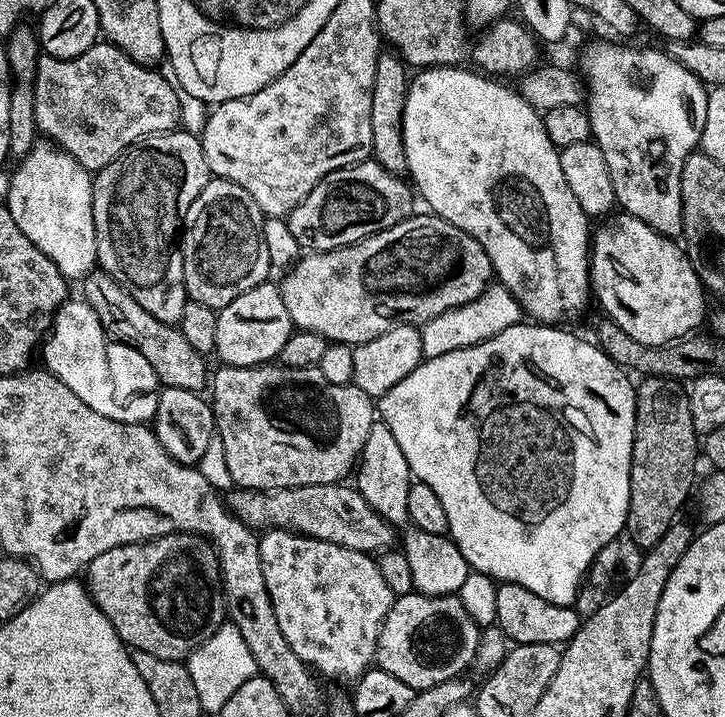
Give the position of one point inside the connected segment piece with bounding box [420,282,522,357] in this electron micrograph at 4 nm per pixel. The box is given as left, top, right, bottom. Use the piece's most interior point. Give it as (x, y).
(495, 308)

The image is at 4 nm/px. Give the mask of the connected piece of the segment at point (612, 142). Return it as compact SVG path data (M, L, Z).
M600 40L597 44L588 44L584 48L584 53L580 56L580 68L578 72L586 81L586 111L591 139L602 150L602 158L606 158L606 166L610 170L610 182L614 182L614 194L619 207L627 215L638 218L646 222L655 230L664 236L673 238L679 237L684 231L682 226L682 198L680 197L680 175L682 174L682 162L699 145L700 127L706 122L706 102L708 101L708 88L704 81L696 77L696 74L690 71L686 66L682 66L676 59L668 53L663 47L660 48L631 48L631 43L616 42L620 44L611 44L608 40Z

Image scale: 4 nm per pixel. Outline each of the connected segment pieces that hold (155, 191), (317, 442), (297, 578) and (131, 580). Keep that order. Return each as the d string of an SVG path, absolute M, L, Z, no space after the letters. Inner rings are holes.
M183 130L159 132L153 136L142 136L139 140L133 140L123 150L117 151L115 158L105 168L101 168L99 172L95 173L92 182L92 209L94 210L94 226L96 227L96 258L99 267L106 274L110 274L110 278L114 278L114 282L123 286L130 294L130 298L134 298L134 302L138 302L138 306L142 306L142 310L154 314L154 318L158 322L166 322L173 326L179 325L182 318L182 306L189 300L188 291L184 289L184 268L180 264L178 233L182 228L184 211L192 205L194 198L198 198L200 191L208 185L209 179L210 173L206 154L200 145L199 135Z
M269 362L267 364L255 364L254 366L230 366L225 364L217 367L210 376L210 403L212 413L216 419L215 435L218 437L218 444L224 447L224 464L228 467L228 476L232 480L265 480L268 486L295 486L298 484L335 484L343 481L344 476L355 469L362 446L366 446L366 434L370 434L370 426L374 423L374 400L367 396L362 390L358 390L356 385L335 384L326 382L322 378L319 367L315 368L287 368L279 362Z
M273 528L260 536L260 562L262 578L266 578L266 590L274 606L274 618L278 618L278 630L282 630L282 638L286 638L290 650L304 664L321 677L349 682L359 680L373 667L376 639L394 597L382 579L382 570L378 570L376 560L369 553Z
M171 532L140 544L114 546L114 550L106 550L106 554L98 554L98 558L90 561L87 576L86 587L92 600L110 618L121 642L129 649L154 654L154 658L187 661L192 651L209 640L226 620L216 550L194 532Z

